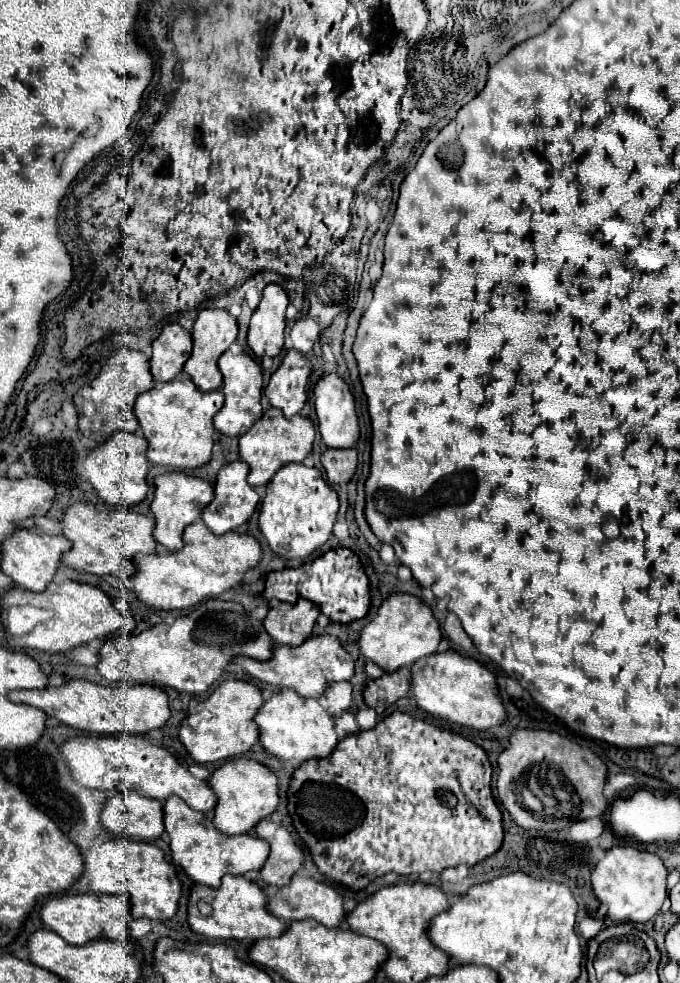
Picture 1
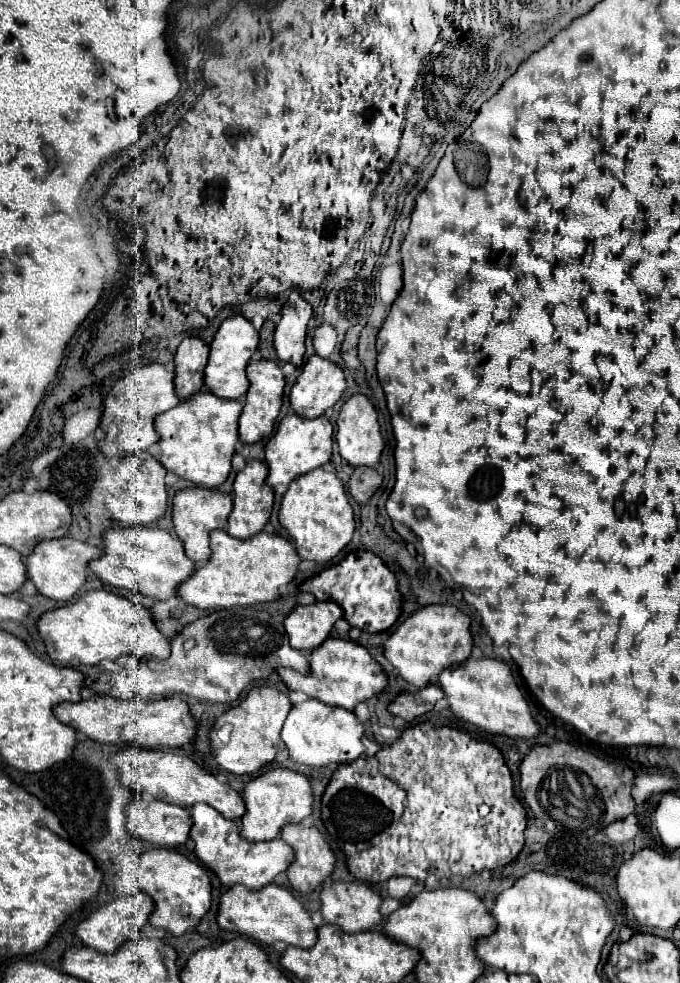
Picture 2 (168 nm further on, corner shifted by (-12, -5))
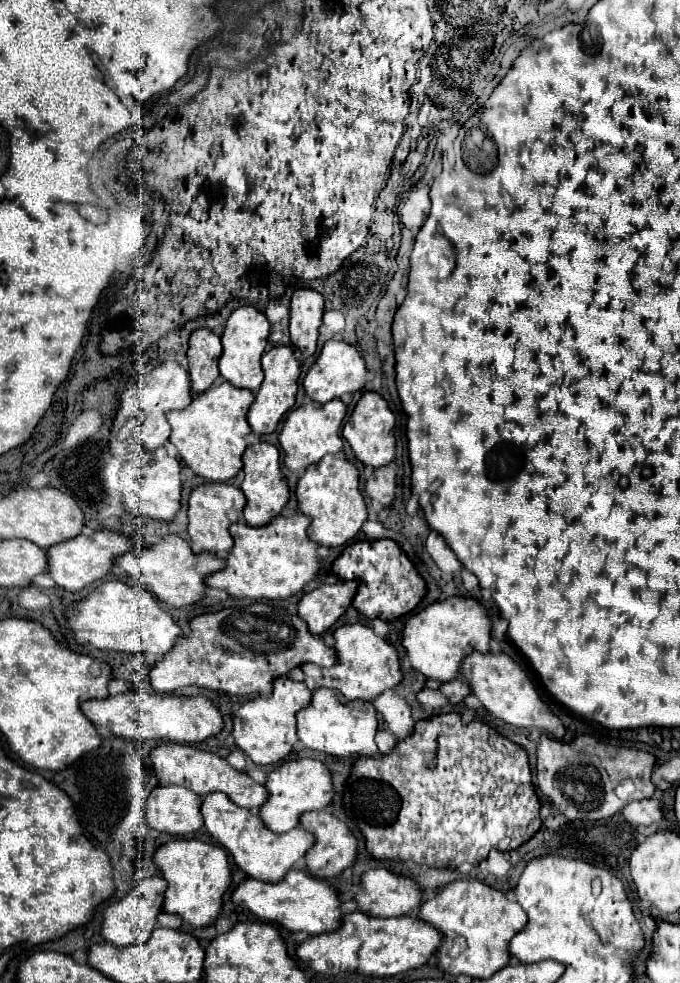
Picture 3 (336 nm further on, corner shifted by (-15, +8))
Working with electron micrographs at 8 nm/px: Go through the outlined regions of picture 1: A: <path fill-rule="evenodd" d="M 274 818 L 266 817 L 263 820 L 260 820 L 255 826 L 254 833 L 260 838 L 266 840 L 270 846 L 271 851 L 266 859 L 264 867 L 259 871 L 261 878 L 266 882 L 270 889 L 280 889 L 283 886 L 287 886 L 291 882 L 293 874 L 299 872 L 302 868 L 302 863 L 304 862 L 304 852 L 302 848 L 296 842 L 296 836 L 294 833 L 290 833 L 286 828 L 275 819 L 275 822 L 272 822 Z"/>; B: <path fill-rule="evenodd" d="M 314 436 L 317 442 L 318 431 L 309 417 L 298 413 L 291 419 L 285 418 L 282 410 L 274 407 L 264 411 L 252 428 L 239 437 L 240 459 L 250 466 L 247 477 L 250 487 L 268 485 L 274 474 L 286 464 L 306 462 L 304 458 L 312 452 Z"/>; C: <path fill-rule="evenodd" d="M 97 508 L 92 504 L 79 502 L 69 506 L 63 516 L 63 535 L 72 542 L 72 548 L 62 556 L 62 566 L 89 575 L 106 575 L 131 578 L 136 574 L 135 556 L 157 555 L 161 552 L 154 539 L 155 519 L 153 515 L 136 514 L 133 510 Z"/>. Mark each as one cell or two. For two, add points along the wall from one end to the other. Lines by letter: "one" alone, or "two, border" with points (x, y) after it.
A: one
B: one
C: one

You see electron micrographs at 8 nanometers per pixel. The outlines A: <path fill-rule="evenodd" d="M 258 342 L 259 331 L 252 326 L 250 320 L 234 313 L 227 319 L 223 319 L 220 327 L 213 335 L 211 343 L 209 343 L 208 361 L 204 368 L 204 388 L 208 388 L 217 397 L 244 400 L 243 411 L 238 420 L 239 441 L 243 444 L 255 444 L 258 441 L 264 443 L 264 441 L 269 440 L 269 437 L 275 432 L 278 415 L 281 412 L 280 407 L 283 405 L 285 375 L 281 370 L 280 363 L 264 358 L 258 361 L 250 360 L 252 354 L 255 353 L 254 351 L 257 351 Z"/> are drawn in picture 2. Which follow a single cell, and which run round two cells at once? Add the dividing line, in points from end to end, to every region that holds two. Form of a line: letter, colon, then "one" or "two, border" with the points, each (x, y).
A: two, border (251, 360), (244, 370), (248, 384), (244, 399)

